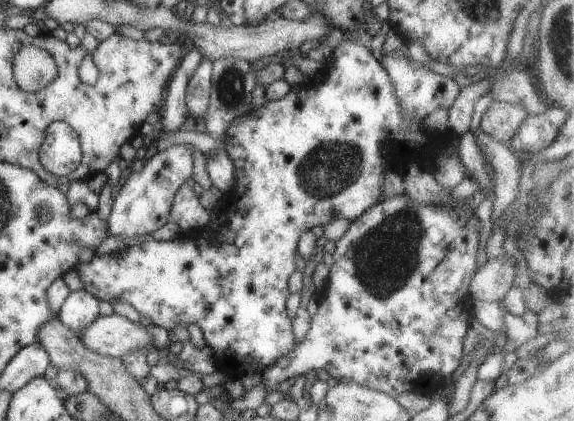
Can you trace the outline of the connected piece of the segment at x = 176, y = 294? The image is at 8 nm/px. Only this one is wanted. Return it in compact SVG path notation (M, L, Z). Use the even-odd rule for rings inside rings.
M348 39L341 41L334 49L333 56L329 63L325 65L325 72L329 81L325 84L317 84L304 82L301 85L296 85L291 88L291 91L280 100L265 102L257 111L236 117L231 121L230 126L227 126L225 142L226 152L232 159L236 180L232 185L231 191L223 195L216 203L216 213L224 218L224 226L220 229L216 238L208 238L203 233L184 233L184 235L176 236L169 240L147 240L138 241L129 248L117 249L106 254L95 254L90 261L78 263L74 269L80 275L81 281L85 289L102 301L115 302L123 301L135 307L140 315L145 315L151 319L155 325L161 325L168 331L174 327L185 327L189 323L195 323L204 333L207 345L213 347L217 351L217 357L225 357L227 365L247 365L253 367L253 371L261 372L265 367L279 361L283 356L286 356L296 344L295 336L291 330L291 319L285 311L285 303L291 295L288 281L291 274L296 270L295 254L298 249L298 241L307 230L313 229L318 225L327 225L337 217L345 217L345 219L356 220L366 209L372 207L381 198L381 185L384 178L384 161L383 153L381 153L383 145L389 147L391 156L388 164L392 170L399 171L403 165L423 165L424 168L431 169L433 160L438 154L438 151L430 154L427 151L427 141L429 139L429 131L423 129L423 120L405 112L402 109L402 104L396 96L394 85L392 84L388 71L381 65L375 54L372 54L369 46L358 45L352 43Z

